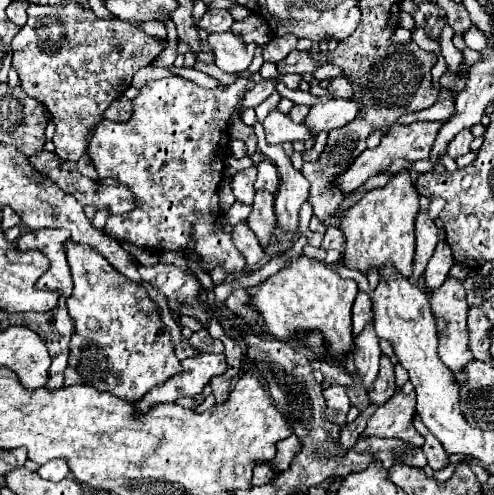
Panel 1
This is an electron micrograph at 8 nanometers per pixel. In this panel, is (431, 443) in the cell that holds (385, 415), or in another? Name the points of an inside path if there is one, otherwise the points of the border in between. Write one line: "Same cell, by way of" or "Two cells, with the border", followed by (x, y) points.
Two cells, with the border (417, 415), (415, 419), (413, 419), (413, 423), (416, 427), (416, 430), (425, 438), (425, 442), (422, 447)

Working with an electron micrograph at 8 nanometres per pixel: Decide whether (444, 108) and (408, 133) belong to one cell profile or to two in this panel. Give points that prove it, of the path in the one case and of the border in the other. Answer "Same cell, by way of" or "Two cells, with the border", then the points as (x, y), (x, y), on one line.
Two cells, with the border (398, 121), (401, 123), (410, 123), (416, 120), (445, 122)

